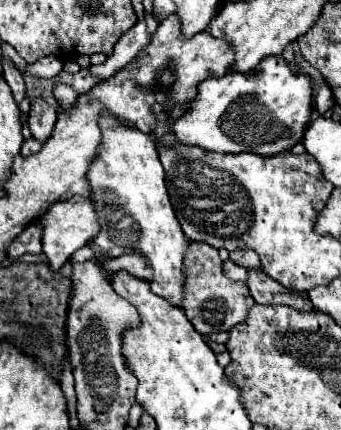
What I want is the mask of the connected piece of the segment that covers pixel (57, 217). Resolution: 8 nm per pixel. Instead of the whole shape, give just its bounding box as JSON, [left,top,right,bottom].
[40,197,98,271]

